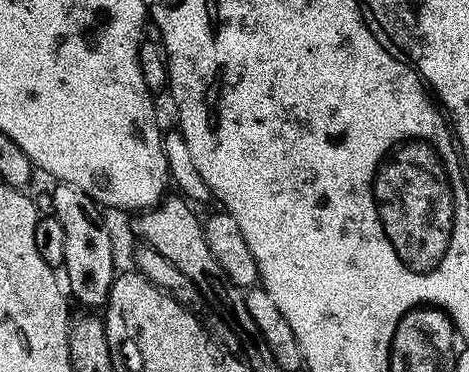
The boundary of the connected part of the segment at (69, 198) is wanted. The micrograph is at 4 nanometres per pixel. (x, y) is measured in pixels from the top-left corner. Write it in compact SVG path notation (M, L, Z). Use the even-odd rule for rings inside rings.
M63 184L55 188L57 190L54 216L62 224L62 232L66 232L66 260L63 269L68 270L67 289L71 297L76 297L82 305L103 307L118 277L112 234L104 227L104 218L100 215L101 207L93 198L86 196L86 192Z

